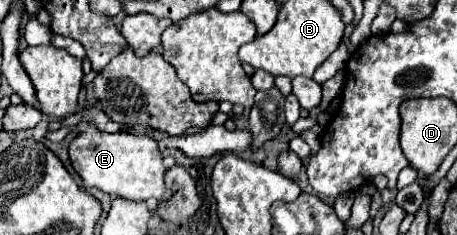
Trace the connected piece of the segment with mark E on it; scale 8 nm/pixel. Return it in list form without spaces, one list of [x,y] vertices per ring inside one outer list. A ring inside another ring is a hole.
[[[90,125],[70,143],[70,161],[86,187],[96,187],[112,197],[126,197],[130,201],[148,201],[150,197],[158,201],[166,199],[166,169],[162,165],[158,143],[152,137],[140,137],[132,133],[104,133]]]

